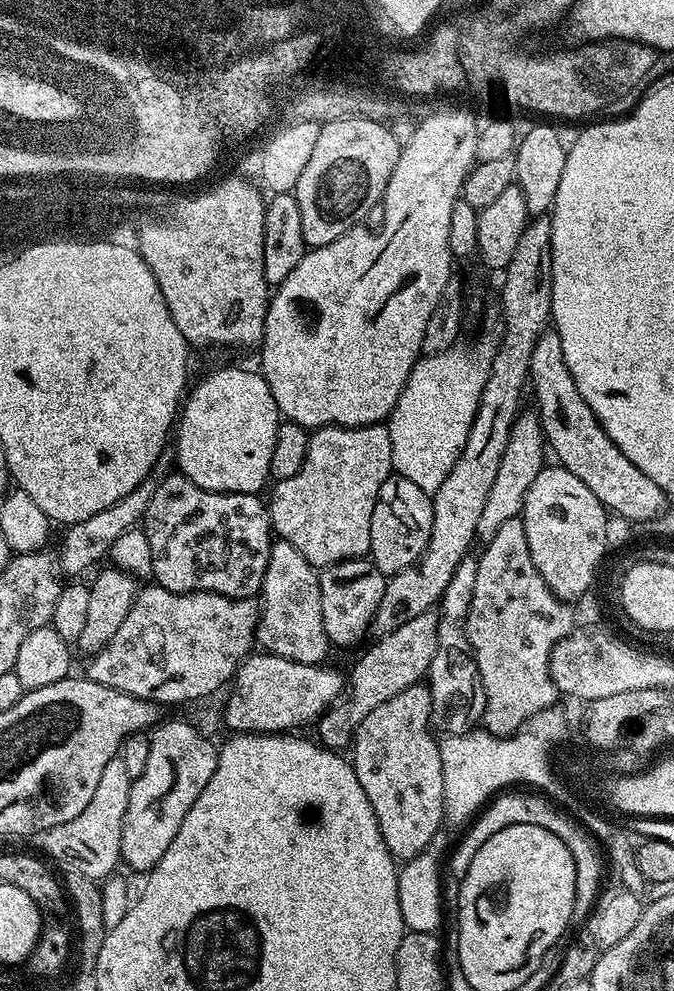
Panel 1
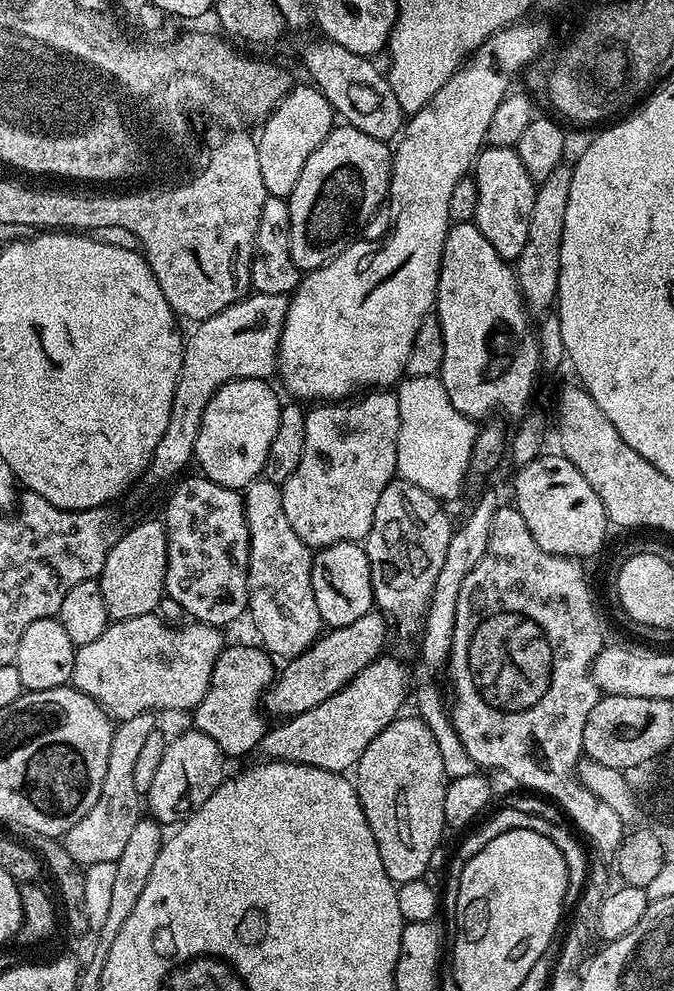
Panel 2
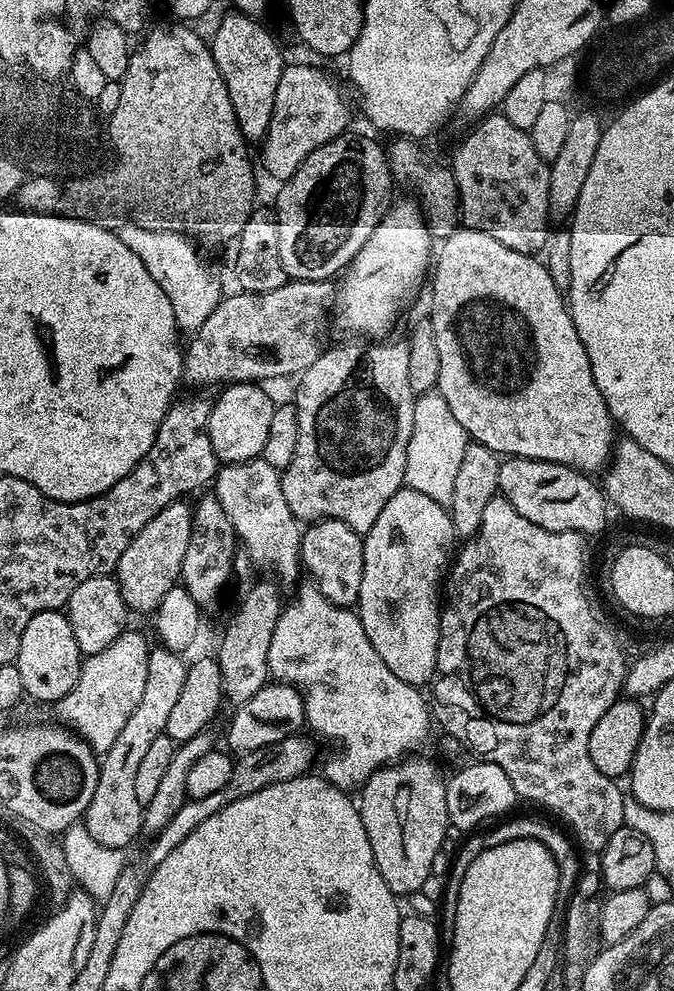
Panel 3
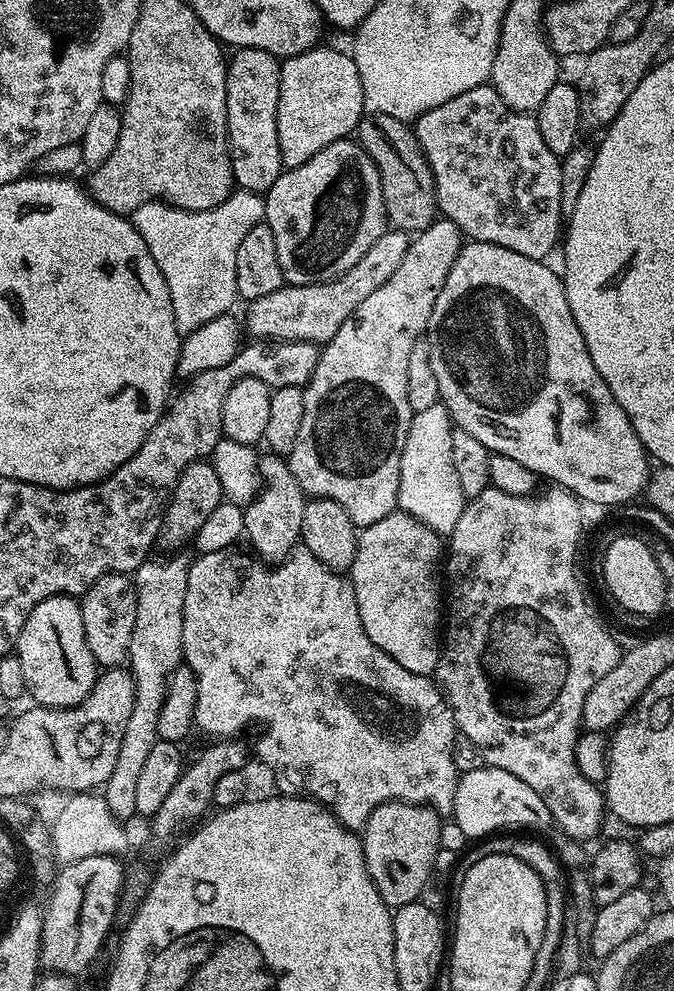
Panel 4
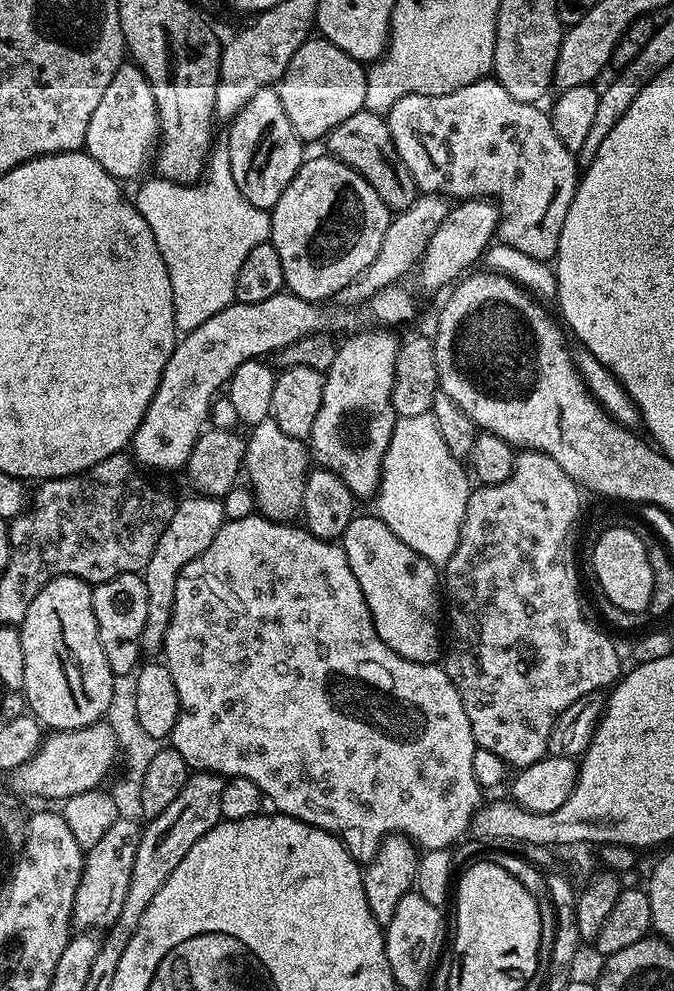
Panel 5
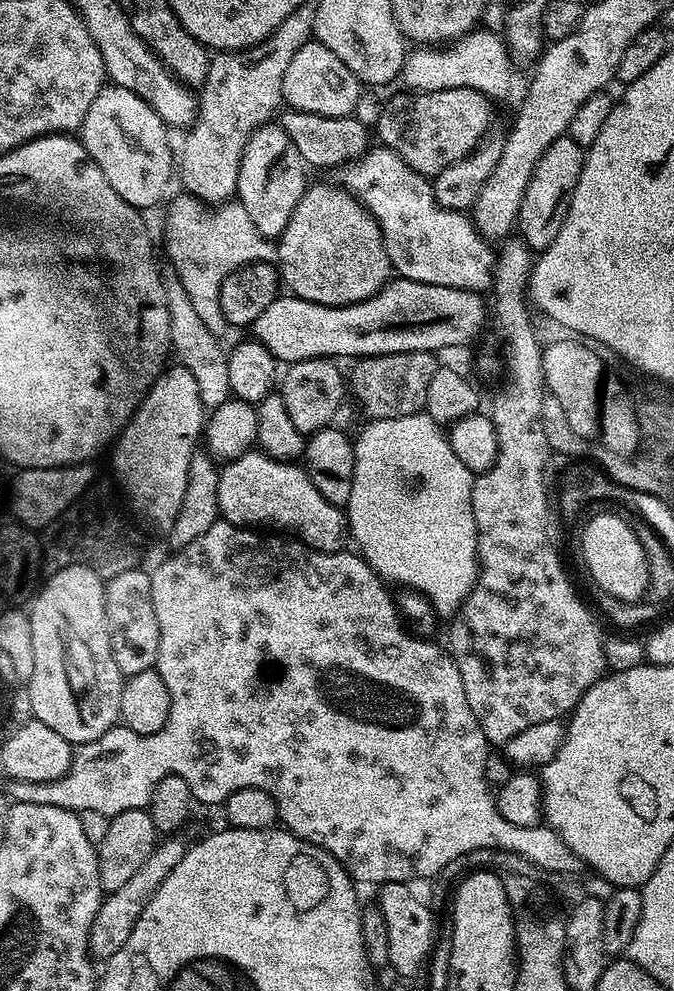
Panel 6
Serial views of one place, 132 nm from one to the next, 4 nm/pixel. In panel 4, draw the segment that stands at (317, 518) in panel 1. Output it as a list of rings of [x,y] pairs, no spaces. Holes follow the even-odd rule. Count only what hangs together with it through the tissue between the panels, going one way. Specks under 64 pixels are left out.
[[[438,218],[426,230],[415,233],[409,239],[402,262],[362,306],[342,322],[338,334],[320,348],[318,366],[310,382],[304,385],[302,426],[298,429],[298,442],[286,459],[298,486],[308,498],[330,498],[350,514],[357,529],[369,528],[374,522],[382,522],[391,512],[397,511],[398,482],[402,450],[406,446],[406,434],[414,413],[406,399],[406,366],[410,363],[410,350],[414,342],[428,331],[428,319],[434,310],[438,290],[454,266],[466,237],[454,222]]]

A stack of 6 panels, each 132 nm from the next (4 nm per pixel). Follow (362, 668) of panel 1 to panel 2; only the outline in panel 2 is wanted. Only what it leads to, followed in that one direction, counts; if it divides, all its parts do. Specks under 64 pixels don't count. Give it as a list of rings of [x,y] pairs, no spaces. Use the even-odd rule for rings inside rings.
[[[381,654],[359,672],[338,694],[326,698],[314,710],[289,716],[277,728],[269,727],[256,744],[255,755],[263,761],[289,760],[292,763],[312,765],[318,769],[345,773],[361,760],[366,747],[374,742],[385,726],[401,715],[404,703],[409,703],[412,676],[396,656]]]

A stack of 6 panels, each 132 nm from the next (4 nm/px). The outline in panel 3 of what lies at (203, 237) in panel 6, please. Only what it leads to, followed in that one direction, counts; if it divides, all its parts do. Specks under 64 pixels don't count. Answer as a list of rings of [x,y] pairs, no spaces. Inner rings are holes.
[[[124,224],[118,229],[118,234],[122,242],[126,242],[126,247],[142,262],[142,266],[146,266],[150,278],[162,286],[162,294],[170,298],[177,329],[184,334],[197,332],[202,322],[214,314],[222,299],[220,280],[212,273],[211,266],[200,257],[196,249],[197,241],[183,232],[150,230],[141,224]]]

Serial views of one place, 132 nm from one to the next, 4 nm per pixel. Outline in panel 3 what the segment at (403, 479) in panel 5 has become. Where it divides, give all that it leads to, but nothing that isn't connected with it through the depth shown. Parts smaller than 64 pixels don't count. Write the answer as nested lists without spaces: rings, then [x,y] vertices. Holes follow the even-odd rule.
[[[433,390],[424,396],[417,396],[414,430],[410,434],[410,446],[406,450],[405,485],[418,490],[418,494],[427,494],[434,498],[434,502],[447,506],[454,498],[458,466],[462,463],[462,454],[466,454],[469,443],[468,433],[462,430],[462,426],[458,426],[458,418],[454,418],[450,406],[446,406],[446,398],[442,398],[439,391]]]

